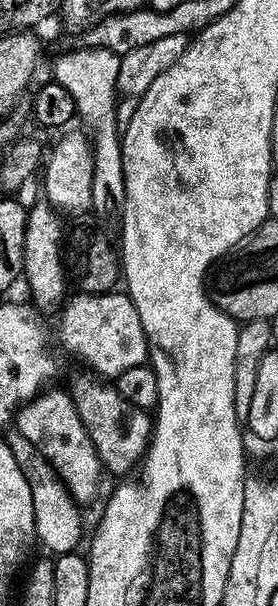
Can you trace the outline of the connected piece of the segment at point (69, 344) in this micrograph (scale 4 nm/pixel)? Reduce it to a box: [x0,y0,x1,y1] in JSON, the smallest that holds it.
[61,291,148,378]

